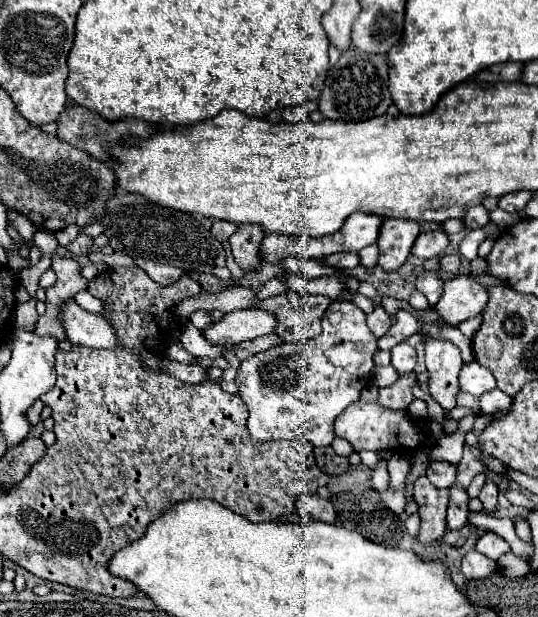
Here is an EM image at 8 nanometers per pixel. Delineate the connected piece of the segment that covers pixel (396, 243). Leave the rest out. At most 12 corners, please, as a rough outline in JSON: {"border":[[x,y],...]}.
{"border":[[384,220],[384,270],[398,270],[420,234],[414,220]]}

